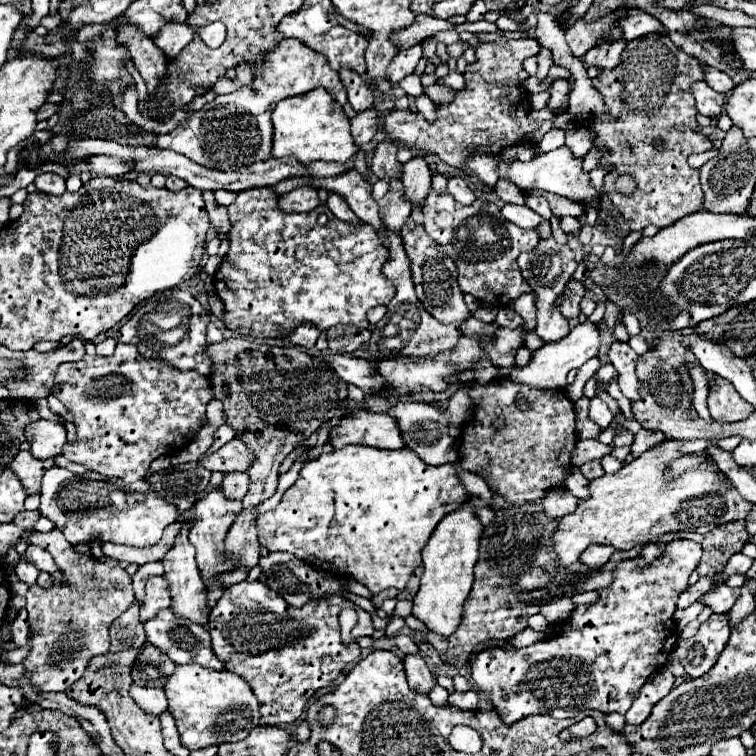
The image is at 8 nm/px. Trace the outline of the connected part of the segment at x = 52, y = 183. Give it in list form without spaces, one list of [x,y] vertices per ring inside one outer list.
[[[53,172],[39,174],[33,184],[37,186],[39,192],[45,192],[49,196],[61,196],[65,192],[65,178],[61,178],[59,174],[53,174]]]

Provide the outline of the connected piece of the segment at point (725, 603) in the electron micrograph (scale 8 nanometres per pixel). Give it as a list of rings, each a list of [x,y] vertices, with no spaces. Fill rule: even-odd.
[[[719,586],[715,592],[703,594],[703,596],[701,596],[701,602],[703,602],[705,606],[713,608],[713,612],[729,612],[739,594],[741,594],[741,588]]]

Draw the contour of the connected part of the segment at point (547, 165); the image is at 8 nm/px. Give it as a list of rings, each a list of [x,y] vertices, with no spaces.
[[[561,146],[561,148],[551,150],[547,154],[539,154],[539,156],[531,158],[529,162],[521,162],[517,158],[505,160],[499,154],[493,158],[495,158],[495,166],[497,166],[497,176],[501,180],[513,182],[523,192],[543,190],[543,192],[553,192],[553,194],[565,196],[575,202],[585,202],[585,204],[593,202],[593,198],[595,198],[595,190],[589,186],[589,174],[581,170],[581,158],[575,158],[567,146]]]

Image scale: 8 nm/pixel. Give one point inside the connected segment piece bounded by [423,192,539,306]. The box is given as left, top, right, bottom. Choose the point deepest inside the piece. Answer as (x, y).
(486, 256)

